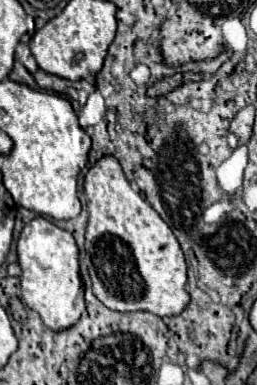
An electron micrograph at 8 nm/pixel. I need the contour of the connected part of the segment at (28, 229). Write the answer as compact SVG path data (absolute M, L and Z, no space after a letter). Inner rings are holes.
M36 216L30 220L18 240L18 262L22 266L22 302L36 310L52 330L70 328L86 310L82 302L82 280L78 268L78 246L70 232Z

